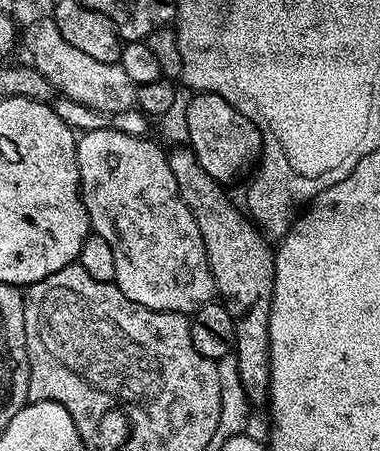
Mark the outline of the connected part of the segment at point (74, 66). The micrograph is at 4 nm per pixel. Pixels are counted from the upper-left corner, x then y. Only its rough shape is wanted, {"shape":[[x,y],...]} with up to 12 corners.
{"shape":[[54,17],[22,27],[34,66],[62,97],[107,115],[135,106],[118,62],[93,60]]}

